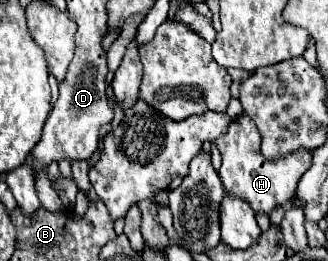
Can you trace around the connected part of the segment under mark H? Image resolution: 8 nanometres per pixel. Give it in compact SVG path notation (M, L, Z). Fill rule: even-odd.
M246 113L230 123L228 133L218 137L216 145L222 153L222 167L218 173L226 195L246 201L254 209L254 213L272 213L276 207L288 203L296 193L296 185L302 173L306 173L306 169L310 169L312 165L312 153L306 149L290 153L290 157L282 157L276 161L264 159L260 155L260 133Z

